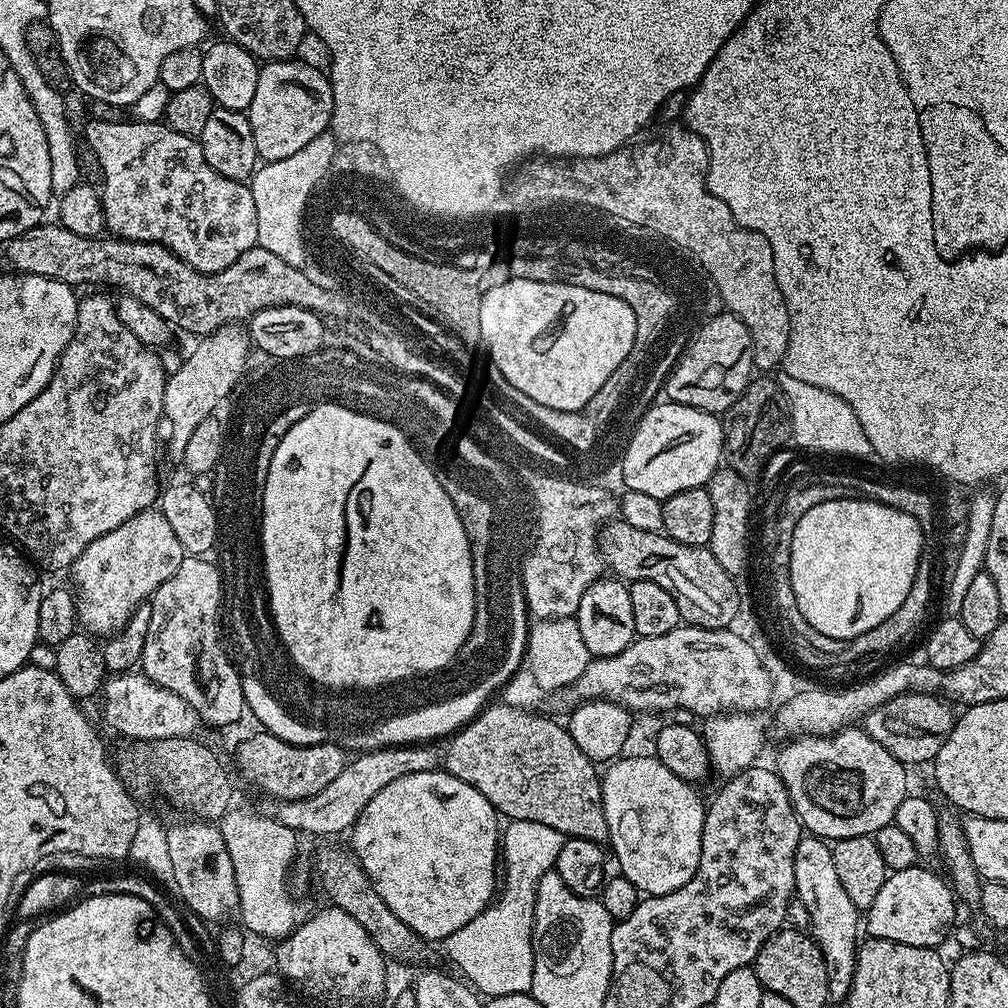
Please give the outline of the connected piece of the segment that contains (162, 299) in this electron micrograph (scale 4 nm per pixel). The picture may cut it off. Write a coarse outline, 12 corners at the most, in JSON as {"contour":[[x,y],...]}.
{"contour":[[41,222],[3,249],[17,274],[114,284],[192,338],[258,306],[328,300],[259,246],[196,272],[154,242]]}

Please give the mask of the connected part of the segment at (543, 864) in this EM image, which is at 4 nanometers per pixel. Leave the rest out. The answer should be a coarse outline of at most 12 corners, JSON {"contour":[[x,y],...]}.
{"contour":[[508,820],[502,887],[442,942],[484,998],[531,993],[536,887],[566,839]]}

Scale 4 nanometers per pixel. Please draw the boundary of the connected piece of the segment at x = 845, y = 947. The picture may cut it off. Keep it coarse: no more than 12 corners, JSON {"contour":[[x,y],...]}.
{"contour":[[801,835],[794,896],[826,962],[829,1001],[847,1001],[861,909],[832,844]]}

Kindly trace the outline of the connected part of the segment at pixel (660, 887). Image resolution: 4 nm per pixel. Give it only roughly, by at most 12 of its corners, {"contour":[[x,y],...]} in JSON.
{"contour":[[655,755],[603,769],[607,843],[645,897],[696,876],[706,800]]}

